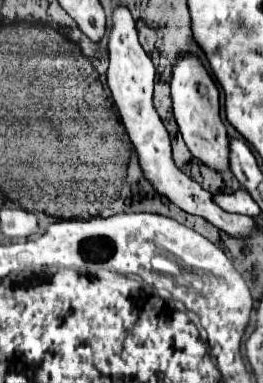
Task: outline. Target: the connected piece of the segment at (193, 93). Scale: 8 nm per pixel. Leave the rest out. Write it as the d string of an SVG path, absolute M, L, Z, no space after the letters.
M182 53L172 63L170 97L172 97L174 119L178 123L178 129L184 137L184 143L190 149L190 153L196 159L200 159L204 165L208 165L216 171L226 171L228 169L228 133L220 121L218 87L196 55Z

